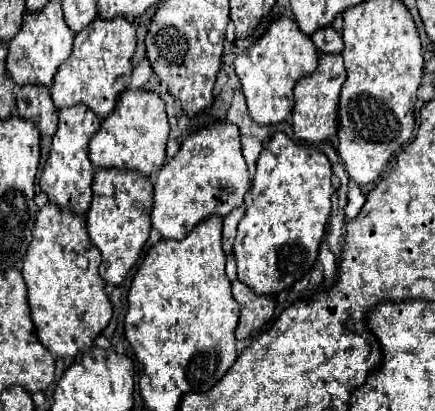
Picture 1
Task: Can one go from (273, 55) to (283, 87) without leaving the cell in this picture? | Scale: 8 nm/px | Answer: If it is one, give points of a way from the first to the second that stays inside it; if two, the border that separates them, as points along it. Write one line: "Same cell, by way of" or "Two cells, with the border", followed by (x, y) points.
Same cell, by way of (280, 70)

